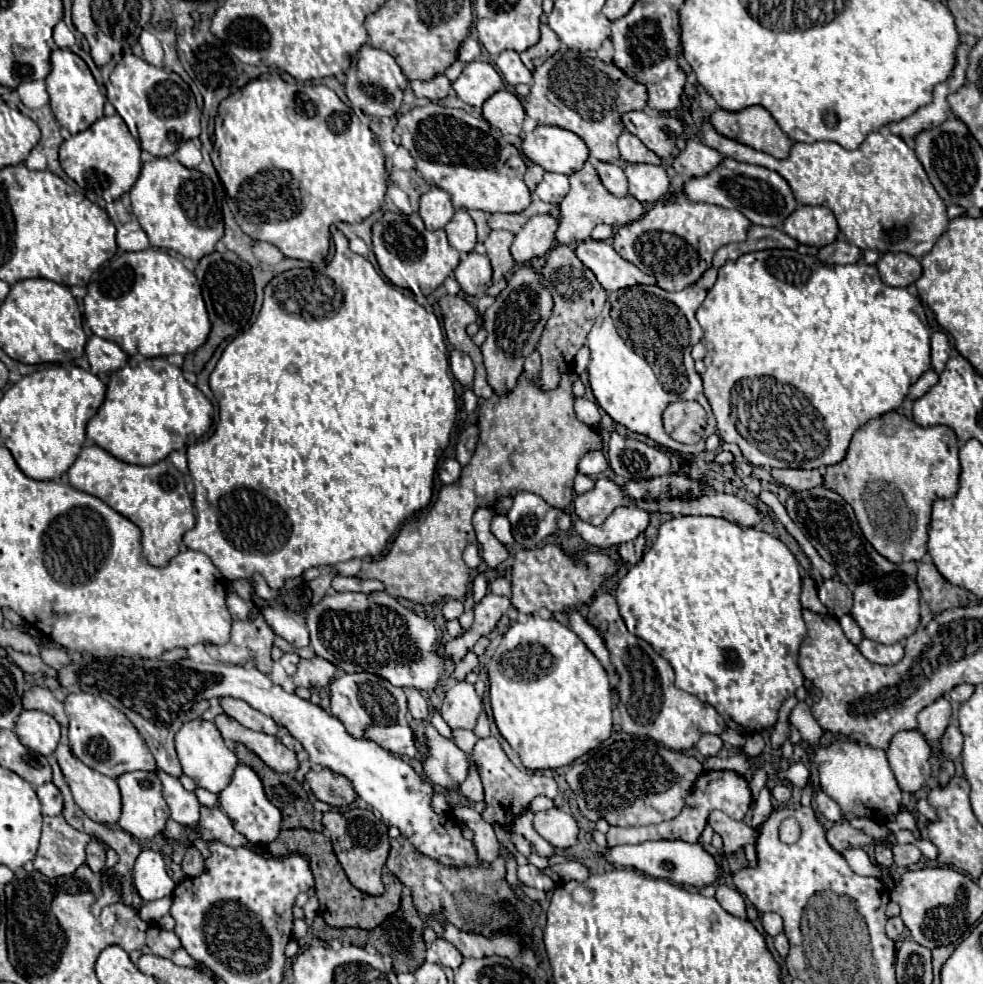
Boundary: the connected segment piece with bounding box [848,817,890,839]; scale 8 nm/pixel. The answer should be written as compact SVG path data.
M854 817L854 819L848 819L848 823L852 827L856 827L856 829L860 829L860 831L864 831L866 835L874 837L874 839L882 839L882 837L886 837L890 833L884 823L878 823L878 821L868 819L868 817Z

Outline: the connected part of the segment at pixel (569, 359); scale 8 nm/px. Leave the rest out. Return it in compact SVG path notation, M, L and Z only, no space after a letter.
M572 245L552 247L546 253L546 261L538 269L538 273L542 275L542 285L550 291L554 299L554 307L542 331L542 337L536 345L536 351L542 355L542 367L540 367L540 377L536 379L536 385L542 391L552 391L558 387L562 375L572 371L574 355L586 343L588 331L592 329L596 317L602 313L602 307L606 303L606 289L598 283L594 273L582 265Z

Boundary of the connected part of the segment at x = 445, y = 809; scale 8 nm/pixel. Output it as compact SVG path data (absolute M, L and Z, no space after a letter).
M442 793L434 794L431 805L434 811L439 815L445 815L451 810L449 804L447 803L445 795Z

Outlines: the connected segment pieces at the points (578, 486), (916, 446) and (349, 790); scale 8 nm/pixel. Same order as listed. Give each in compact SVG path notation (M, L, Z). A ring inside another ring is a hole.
M578 473L576 479L574 479L574 491L576 491L576 495L582 495L582 493L586 493L590 489L594 489L594 481L590 477Z
M890 411L862 425L854 433L846 457L838 465L826 467L822 487L836 491L848 505L852 505L864 537L874 545L880 555L898 565L906 561L920 561L926 555L928 517L932 501L938 497L954 497L954 493L958 491L958 477L958 439L954 441L954 431L950 427L936 425L924 429L906 415Z
M330 769L310 771L306 775L306 781L312 787L312 793L316 795L316 799L320 799L328 805L344 809L358 799L354 785L346 777L330 771Z

